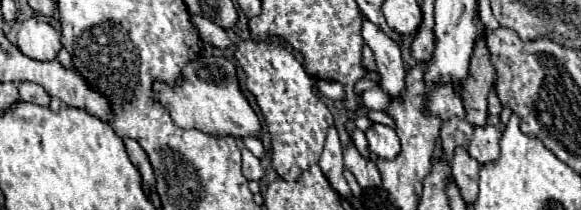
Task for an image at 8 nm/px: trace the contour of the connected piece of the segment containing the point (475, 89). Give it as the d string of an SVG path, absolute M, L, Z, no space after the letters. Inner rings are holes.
M479 38L473 48L469 78L463 90L463 102L467 110L467 118L475 126L487 124L487 94L493 82L493 66L489 60L489 50L485 42Z

